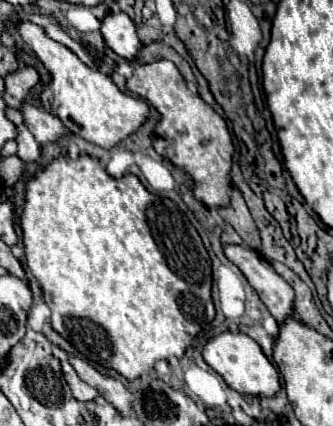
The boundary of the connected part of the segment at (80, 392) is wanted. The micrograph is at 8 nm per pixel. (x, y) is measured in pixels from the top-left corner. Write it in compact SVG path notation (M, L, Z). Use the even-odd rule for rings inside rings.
M67 359L61 361L61 365L63 365L63 375L65 375L65 379L67 379L67 383L69 383L71 391L73 391L73 397L75 397L77 401L87 403L87 401L93 401L93 399L99 395L93 387L89 387L87 383L83 383L83 381L79 379L79 375L75 375L75 371L71 371L71 365L67 363Z

